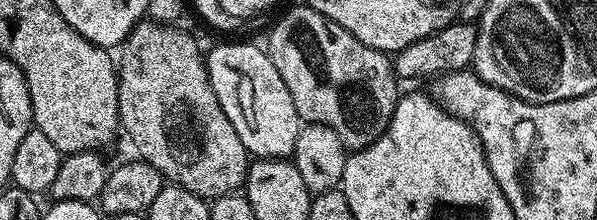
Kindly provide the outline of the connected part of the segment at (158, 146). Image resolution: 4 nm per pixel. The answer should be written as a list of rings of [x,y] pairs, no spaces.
[[[143,22],[138,24],[126,37],[120,48],[121,52],[122,60],[120,56],[116,64],[118,70],[118,117],[121,127],[123,129],[126,127],[127,134],[134,139],[135,146],[142,151],[139,152],[141,159],[154,164],[167,181],[187,188],[190,192],[194,192],[203,198],[217,198],[237,193],[246,183],[246,169],[250,167],[252,160],[246,151],[244,142],[240,142],[240,134],[236,134],[236,126],[232,126],[232,122],[228,122],[228,114],[224,114],[224,110],[212,90],[203,49],[198,49],[197,42],[186,32],[176,32],[174,28],[161,26],[156,22]]]

